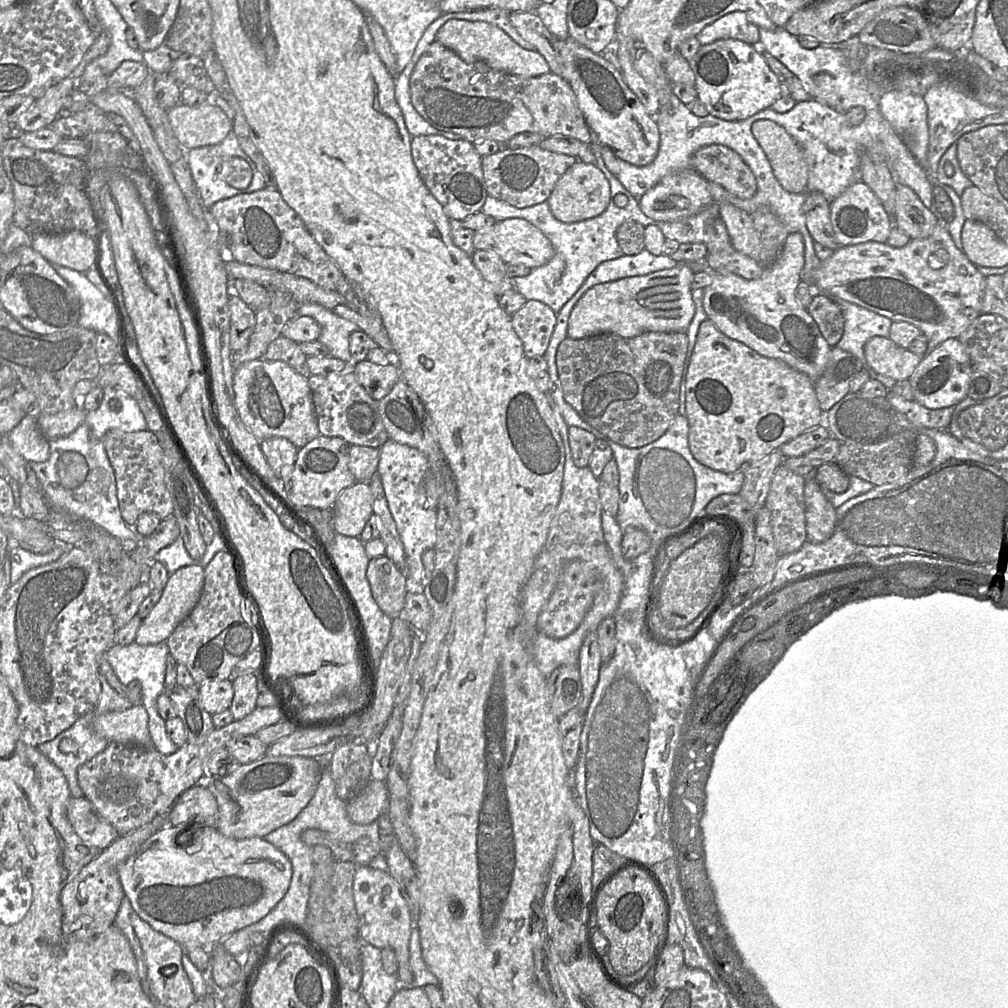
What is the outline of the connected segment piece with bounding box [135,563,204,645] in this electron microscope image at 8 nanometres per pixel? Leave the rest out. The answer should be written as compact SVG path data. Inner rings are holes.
M199 563L179 568L170 574L158 603L141 621L135 642L152 645L166 641L176 627L190 614L200 598L204 586L204 567Z

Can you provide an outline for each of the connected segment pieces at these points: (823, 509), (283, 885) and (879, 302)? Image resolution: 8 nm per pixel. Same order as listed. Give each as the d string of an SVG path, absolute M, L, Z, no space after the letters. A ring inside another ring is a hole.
M806 476L804 503L807 541L822 543L829 539L836 525L836 508L812 476Z
M165 825L150 836L139 849L118 868L118 876L122 889L138 916L146 921L154 930L182 945L184 949L195 948L197 946L210 947L221 943L228 935L261 920L285 896L292 877L292 865L289 859L263 837L237 840L224 836L215 827L201 827L199 829L203 830L204 833L192 833L190 829L184 830L178 826Z
M934 200L933 209L930 210L938 216L938 223L933 233L929 237L924 239L910 239L908 244L901 248L895 248L889 246L887 243L880 243L875 241L869 241L849 246L840 246L838 249L833 251L829 258L821 261L821 264L813 273L813 281L812 284L810 284L813 290L816 290L815 293L823 293L830 296L831 298L846 300L850 303L864 307L865 309L870 310L876 314L885 316L892 321L904 321L913 324L922 331L923 335L927 339L927 353L934 350L949 338L958 339L958 337L976 320L976 318L982 313L981 306L985 288L985 276L979 272L977 266L967 258L965 253L956 247L947 229L947 224L949 221L945 221L939 215Z

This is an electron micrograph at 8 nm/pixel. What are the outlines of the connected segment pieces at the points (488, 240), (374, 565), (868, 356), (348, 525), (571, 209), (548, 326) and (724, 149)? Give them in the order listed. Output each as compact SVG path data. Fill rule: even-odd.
M508 218L496 223L486 232L474 232L473 246L475 250L491 250L504 263L524 265L534 269L548 263L555 250L549 239L534 225L521 218Z
M383 555L369 560L366 578L378 607L391 618L401 615L407 576Z
M882 336L869 339L864 346L864 354L867 368L896 381L907 380L926 355L911 353Z
M356 481L345 488L331 509L336 534L358 538L373 515L372 494L368 483Z
M577 160L559 178L547 202L553 216L563 223L574 223L599 216L608 207L610 184L604 173L592 163Z
M527 300L524 306L511 316L513 329L520 338L528 359L542 357L545 354L556 325L556 315L557 313L543 302Z
M727 146L701 147L693 154L691 166L708 182L719 184L740 199L750 199L757 191L753 172L742 157Z

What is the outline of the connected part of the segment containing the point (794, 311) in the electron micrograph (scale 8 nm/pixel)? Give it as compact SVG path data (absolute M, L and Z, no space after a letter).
M799 232L789 233L779 256L771 265L764 267L764 271L759 278L749 280L749 279L745 279L743 277L740 277L740 276L732 274L732 273L715 274L711 284L709 284L708 286L706 286L704 288L703 307L707 314L708 319L713 321L713 323L716 325L716 327L723 334L725 334L729 338L732 338L734 340L744 343L745 345L749 346L750 348L752 348L754 351L756 351L757 353L759 353L762 356L769 357L769 358L775 358L775 359L785 362L792 368L805 373L806 375L809 376L809 378L812 381L815 382L815 380L821 376L821 374L824 372L824 370L827 367L829 357L830 357L831 346L828 344L828 342L823 337L817 323L815 322L813 317L810 315L808 310L806 310L797 300L796 288L801 280L801 270L802 270L803 266L804 266L803 236Z

